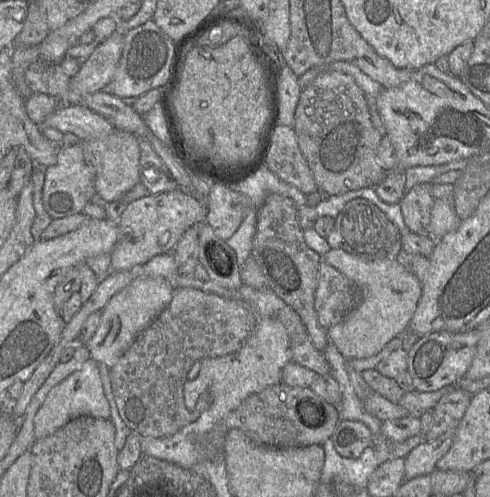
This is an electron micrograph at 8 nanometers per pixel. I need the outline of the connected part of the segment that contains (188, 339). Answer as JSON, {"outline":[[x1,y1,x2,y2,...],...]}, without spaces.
{"outline":[[175,288,169,305,110,368,111,387,125,425,142,436,171,436,195,417,187,409,184,384,192,364,237,351,254,330,254,314,243,301,193,288]]}

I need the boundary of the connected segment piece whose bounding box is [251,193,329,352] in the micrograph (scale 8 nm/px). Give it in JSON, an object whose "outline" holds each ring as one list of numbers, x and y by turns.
{"outline":[[275,193,269,194,257,210,251,256,266,277,268,288,299,315,313,345,323,352,329,343,328,331,319,323,314,307,322,256,306,244,296,206,290,198]]}

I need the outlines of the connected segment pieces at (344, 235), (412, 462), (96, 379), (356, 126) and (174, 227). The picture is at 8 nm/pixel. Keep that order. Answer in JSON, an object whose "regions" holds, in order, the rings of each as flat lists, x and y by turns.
{"regions":[[[355,198,344,206,326,239,330,248,342,249,352,255,371,260,394,259,401,248,400,234,396,226,378,206,365,198]],[[453,427,437,439,422,442,412,449,405,457,405,480,431,474,437,469,437,462,452,446,456,430,457,427]],[[92,358,84,362,80,369,71,373,48,393,34,418,35,440,53,434,79,416,110,418,110,406,104,394,99,365]],[[325,72,318,75,300,93,293,129,318,191,323,195,339,195,365,187,375,188,385,178,387,172,381,168,377,160,377,149,382,135,374,127,365,96,351,76,340,72]],[[180,189,148,194,126,204,117,221,120,239,111,252,111,272,129,270,154,256,172,252,184,232,206,221,206,205]]]}

